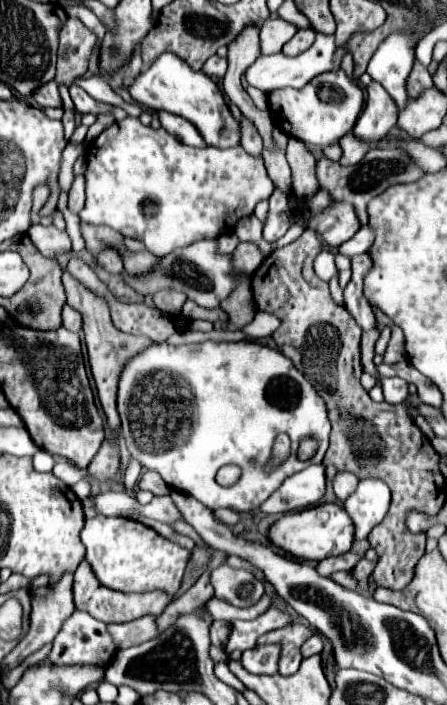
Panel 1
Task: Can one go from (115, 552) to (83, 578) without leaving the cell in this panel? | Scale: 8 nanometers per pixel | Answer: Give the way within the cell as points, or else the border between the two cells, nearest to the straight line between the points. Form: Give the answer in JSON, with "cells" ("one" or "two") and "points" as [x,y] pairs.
{"cells":"two","points":[[85,559],[91,570],[95,573],[97,580],[103,586],[111,588],[111,590],[126,593],[145,593],[155,590]]}

